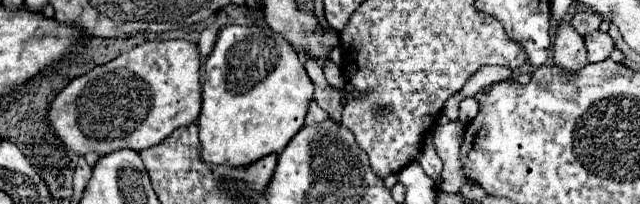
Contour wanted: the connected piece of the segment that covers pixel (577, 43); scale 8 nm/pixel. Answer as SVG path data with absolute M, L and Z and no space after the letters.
M562 23L558 27L552 49L554 49L552 53L554 65L558 65L566 75L572 75L580 71L584 65L588 65L588 53L586 53L584 39L576 35L576 31L568 23Z

